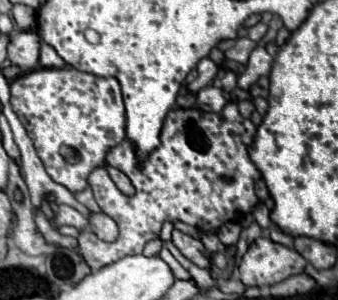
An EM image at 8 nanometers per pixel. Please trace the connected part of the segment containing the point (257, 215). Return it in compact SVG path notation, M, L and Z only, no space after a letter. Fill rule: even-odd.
M257 204L253 211L252 214L254 216L255 221L263 228L266 229L270 226L272 226L272 222L270 219L270 213L269 210L267 209L265 204Z

